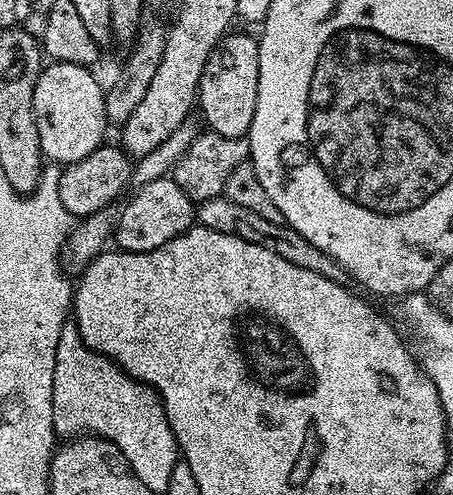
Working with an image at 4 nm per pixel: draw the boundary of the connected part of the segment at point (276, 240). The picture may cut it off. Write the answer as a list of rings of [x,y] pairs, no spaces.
[[[222,195],[217,198],[210,198],[198,204],[196,208],[196,222],[205,228],[213,229],[214,232],[225,233],[241,237],[242,240],[249,241],[251,244],[261,245],[265,249],[270,249],[277,253],[285,261],[298,265],[301,269],[312,270],[313,273],[320,273],[323,277],[328,277],[334,283],[346,286],[350,282],[350,275],[335,259],[328,254],[322,253],[315,245],[306,241],[305,237],[297,233],[292,227],[286,224],[267,221],[260,214],[254,213],[251,209],[242,208],[233,201],[229,201]]]

